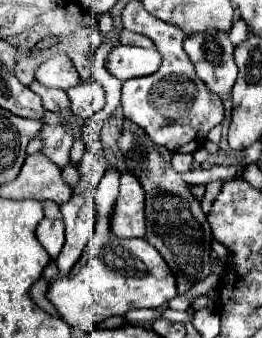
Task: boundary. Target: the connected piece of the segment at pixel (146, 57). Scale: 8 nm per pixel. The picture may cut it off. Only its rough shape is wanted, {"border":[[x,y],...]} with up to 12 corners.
{"border":[[115,46],[105,68],[119,80],[149,76],[157,50]]}

